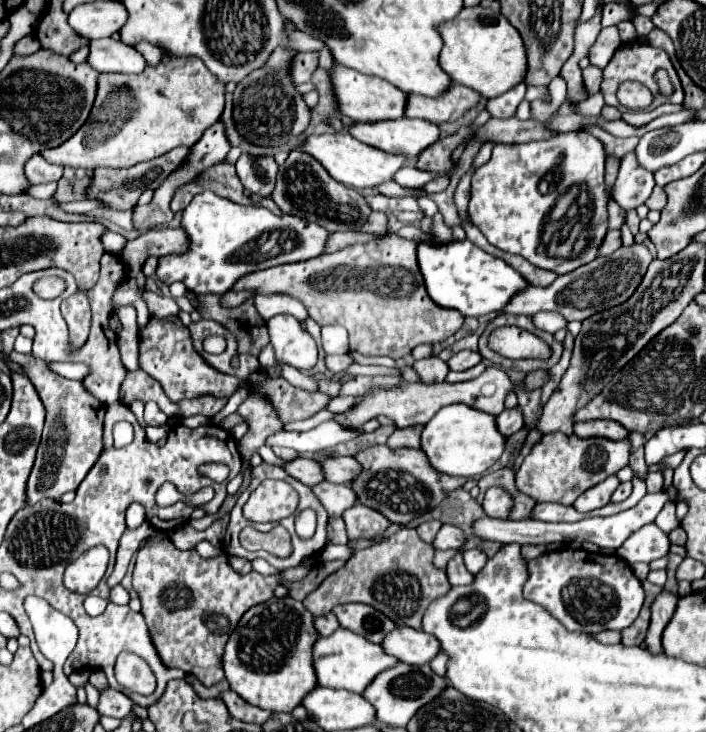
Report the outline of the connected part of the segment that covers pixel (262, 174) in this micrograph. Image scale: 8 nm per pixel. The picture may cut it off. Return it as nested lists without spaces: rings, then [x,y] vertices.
[[[241,155],[237,161],[237,175],[243,183],[243,187],[251,195],[259,197],[271,197],[275,189],[275,177],[279,171],[279,165],[273,157],[249,157]]]

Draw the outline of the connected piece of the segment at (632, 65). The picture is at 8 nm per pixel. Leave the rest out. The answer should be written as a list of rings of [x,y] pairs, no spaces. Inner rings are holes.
[[[639,41],[621,45],[621,47],[617,49],[617,53],[613,55],[611,63],[603,69],[601,91],[603,91],[603,95],[605,95],[605,103],[607,103],[607,105],[619,107],[619,101],[617,101],[617,95],[615,95],[615,93],[617,93],[617,87],[619,87],[623,81],[639,81],[639,83],[643,83],[643,85],[653,93],[655,99],[653,99],[653,103],[647,107],[647,111],[651,111],[651,109],[655,109],[655,107],[659,107],[659,105],[663,105],[663,103],[683,103],[683,87],[681,87],[681,81],[679,81],[673,65],[671,65],[669,55],[667,55],[663,49],[657,49],[657,47],[651,47],[651,45],[641,45]],[[657,69],[665,69],[665,71],[669,73],[669,77],[671,77],[671,83],[675,85],[675,93],[673,93],[673,97],[669,97],[669,99],[659,95],[659,87],[657,87],[657,83],[655,83],[655,79],[653,79],[653,73],[655,73]]]

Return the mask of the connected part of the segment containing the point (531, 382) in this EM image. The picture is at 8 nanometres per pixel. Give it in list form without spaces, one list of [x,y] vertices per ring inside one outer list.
[[[529,373],[525,377],[525,387],[527,389],[537,389],[537,387],[543,387],[543,383],[547,381],[549,373]]]

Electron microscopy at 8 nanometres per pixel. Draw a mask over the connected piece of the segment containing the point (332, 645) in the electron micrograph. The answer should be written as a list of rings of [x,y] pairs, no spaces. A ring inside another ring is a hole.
[[[339,629],[329,637],[319,637],[317,647],[313,647],[313,665],[317,671],[317,683],[321,687],[363,693],[379,673],[397,665],[397,657],[387,655],[381,645],[371,643],[349,629]]]

